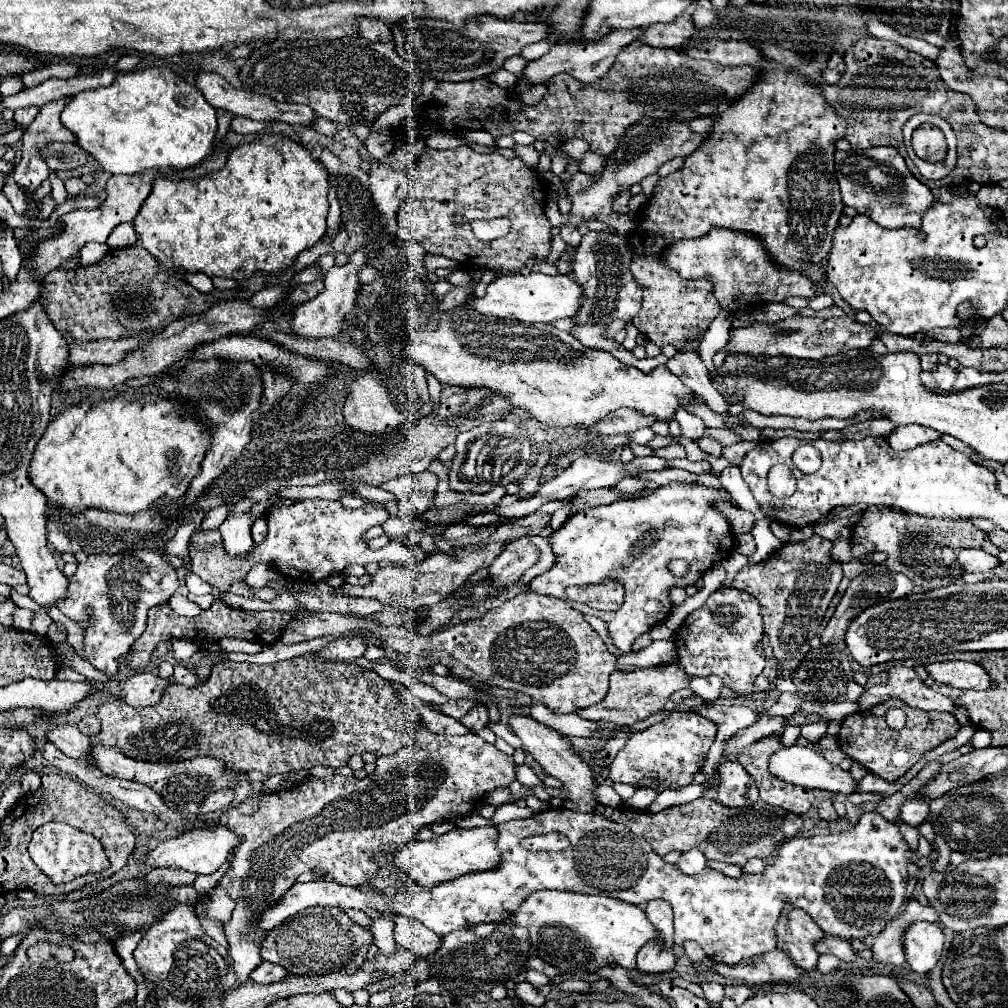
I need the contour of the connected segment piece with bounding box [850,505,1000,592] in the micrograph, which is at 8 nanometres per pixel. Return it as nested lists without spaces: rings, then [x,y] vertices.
[[[880,505],[870,506],[862,513],[860,522],[852,528],[850,540],[852,558],[858,558],[860,554],[866,554],[870,550],[886,552],[888,570],[906,574],[924,592],[952,584],[950,574],[940,574],[940,548],[982,548],[984,552],[990,552],[994,556],[1000,554],[1000,548],[988,536],[982,536],[982,530],[972,522],[929,519]]]

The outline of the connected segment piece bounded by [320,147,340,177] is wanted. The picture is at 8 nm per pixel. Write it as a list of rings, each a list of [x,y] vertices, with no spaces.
[[[326,147],[323,148],[321,153],[321,161],[326,166],[328,172],[334,176],[338,176],[338,170],[339,170],[339,159],[337,156],[335,156],[331,151],[329,151]]]

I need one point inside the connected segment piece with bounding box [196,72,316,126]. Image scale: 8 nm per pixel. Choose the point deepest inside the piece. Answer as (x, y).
(216, 90)

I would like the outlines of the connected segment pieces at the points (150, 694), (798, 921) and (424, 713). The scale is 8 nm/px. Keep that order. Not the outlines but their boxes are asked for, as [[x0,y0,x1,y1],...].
[[94,672,168,706],[776,904,824,970],[414,698,470,736]]

